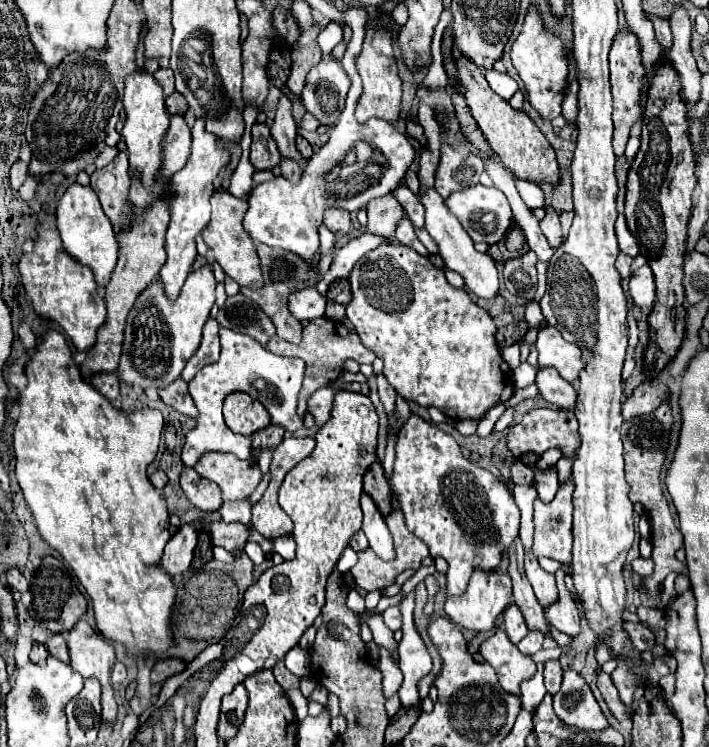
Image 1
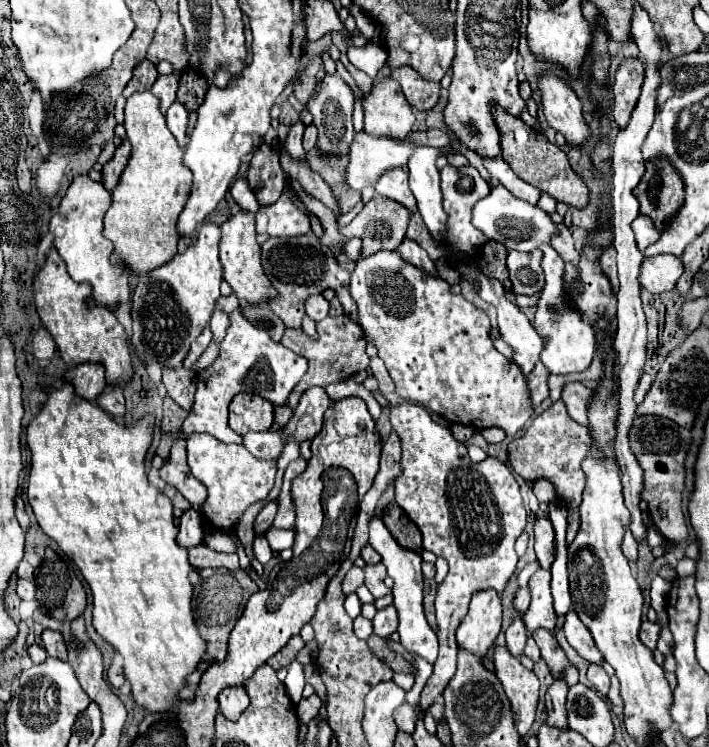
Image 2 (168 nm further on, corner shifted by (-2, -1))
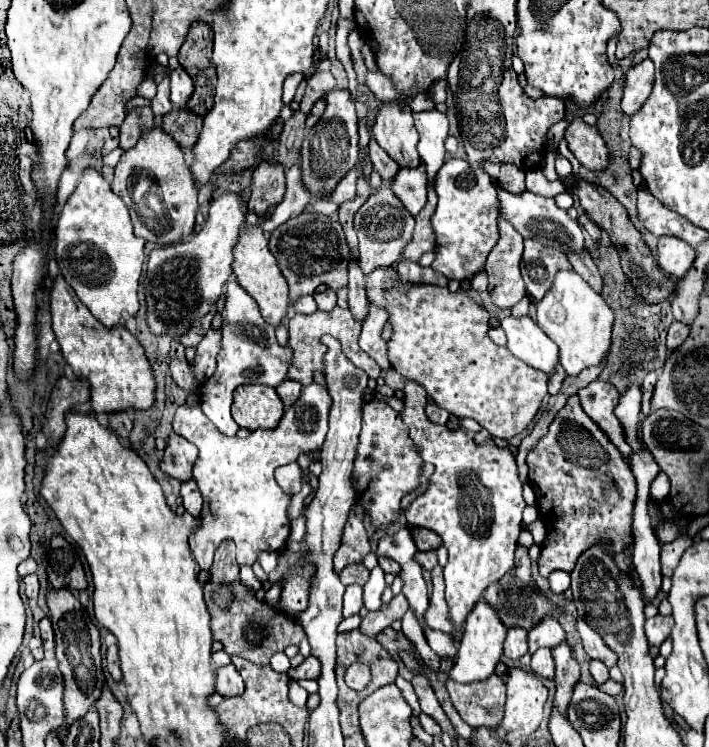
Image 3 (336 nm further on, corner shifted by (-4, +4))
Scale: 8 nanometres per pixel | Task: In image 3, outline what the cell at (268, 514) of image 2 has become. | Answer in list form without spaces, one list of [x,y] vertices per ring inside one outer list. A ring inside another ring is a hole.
[[[291,462],[291,464],[285,464],[285,466],[279,466],[275,470],[275,480],[279,486],[283,486],[283,490],[287,490],[289,494],[297,494],[303,486],[301,482],[301,466],[297,462]]]

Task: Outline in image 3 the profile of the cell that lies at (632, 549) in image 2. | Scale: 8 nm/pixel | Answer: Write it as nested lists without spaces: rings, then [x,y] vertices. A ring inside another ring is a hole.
[[[571,396],[565,408],[559,410],[555,420],[549,424],[549,432],[527,456],[527,466],[531,466],[529,484],[533,486],[537,496],[539,516],[547,526],[547,536],[537,562],[543,576],[549,576],[553,570],[571,572],[577,558],[591,546],[603,544],[603,540],[609,540],[613,546],[617,546],[617,550],[631,546],[631,512],[637,494],[635,476],[627,462],[623,462],[619,450],[615,450],[611,440],[603,434],[603,430],[599,430],[599,426],[583,412],[577,396]]]

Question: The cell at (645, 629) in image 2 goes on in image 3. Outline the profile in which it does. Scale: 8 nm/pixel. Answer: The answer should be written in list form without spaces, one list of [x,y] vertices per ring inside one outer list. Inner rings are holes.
[[[653,616],[649,620],[645,620],[645,636],[649,646],[661,646],[663,640],[669,638],[673,628],[673,618],[671,616]]]

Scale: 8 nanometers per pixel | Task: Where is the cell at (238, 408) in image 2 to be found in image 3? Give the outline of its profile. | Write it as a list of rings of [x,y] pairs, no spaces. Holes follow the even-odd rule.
[[[243,384],[235,390],[233,420],[247,430],[277,428],[283,416],[283,402],[275,388],[261,384]]]

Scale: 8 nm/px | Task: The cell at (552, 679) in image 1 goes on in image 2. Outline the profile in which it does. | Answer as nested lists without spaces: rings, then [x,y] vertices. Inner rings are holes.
[[[563,677],[555,679],[553,685],[545,693],[545,707],[547,707],[547,723],[553,723],[553,727],[567,727],[567,715],[565,715],[565,699],[567,699],[569,685]]]

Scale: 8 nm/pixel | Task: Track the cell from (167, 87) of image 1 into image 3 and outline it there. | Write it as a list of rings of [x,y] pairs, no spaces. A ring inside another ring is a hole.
[[[167,76],[159,82],[159,86],[157,86],[157,96],[151,100],[151,108],[153,108],[157,120],[159,120],[163,114],[171,112],[173,104],[171,104],[171,98],[169,98],[169,78],[167,78]]]

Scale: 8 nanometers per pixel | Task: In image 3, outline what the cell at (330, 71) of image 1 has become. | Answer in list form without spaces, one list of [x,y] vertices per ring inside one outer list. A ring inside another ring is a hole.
[[[331,90],[325,94],[327,98],[327,110],[321,116],[321,120],[307,132],[301,144],[301,178],[303,186],[313,194],[329,194],[335,190],[339,180],[359,162],[359,150],[357,150],[357,114],[355,104],[349,100],[347,90]]]

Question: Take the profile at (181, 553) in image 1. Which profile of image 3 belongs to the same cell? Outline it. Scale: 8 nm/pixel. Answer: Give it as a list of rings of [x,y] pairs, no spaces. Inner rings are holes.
[[[191,478],[191,480],[185,480],[181,482],[181,498],[183,498],[183,506],[185,510],[191,514],[191,516],[199,516],[199,510],[201,510],[201,492],[199,492],[199,486],[197,482]]]

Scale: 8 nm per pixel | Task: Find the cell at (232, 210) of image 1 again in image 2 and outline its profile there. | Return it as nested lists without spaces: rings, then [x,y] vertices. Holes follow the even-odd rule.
[[[239,211],[231,215],[221,227],[221,243],[219,243],[219,257],[223,265],[223,277],[235,291],[235,295],[241,301],[247,301],[251,305],[267,301],[269,297],[275,297],[275,289],[271,287],[267,275],[261,267],[261,247],[255,239],[255,227],[253,227],[253,213]]]

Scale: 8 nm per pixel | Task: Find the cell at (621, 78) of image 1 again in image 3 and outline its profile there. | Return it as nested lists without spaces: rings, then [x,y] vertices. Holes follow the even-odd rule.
[[[645,58],[643,62],[639,62],[637,66],[629,68],[625,74],[625,88],[623,88],[623,100],[621,100],[621,110],[627,116],[633,116],[643,102],[649,98],[651,90],[653,90],[653,62],[651,58]]]

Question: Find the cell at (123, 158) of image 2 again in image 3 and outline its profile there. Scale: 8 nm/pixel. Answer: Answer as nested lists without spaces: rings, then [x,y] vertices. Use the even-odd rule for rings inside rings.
[[[143,106],[143,108],[133,108],[133,110],[129,110],[129,112],[125,114],[123,124],[119,126],[119,132],[121,132],[121,136],[119,136],[119,140],[121,140],[119,146],[121,146],[123,150],[133,148],[133,146],[137,144],[137,140],[139,140],[141,130],[153,128],[153,124],[155,124],[155,116],[153,116],[151,106]]]

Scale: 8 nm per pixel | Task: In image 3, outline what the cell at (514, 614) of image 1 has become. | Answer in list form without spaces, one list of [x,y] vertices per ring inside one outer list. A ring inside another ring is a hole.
[[[509,628],[503,644],[503,654],[511,660],[517,660],[527,654],[527,632],[519,628]]]

